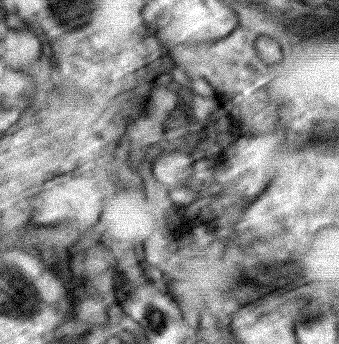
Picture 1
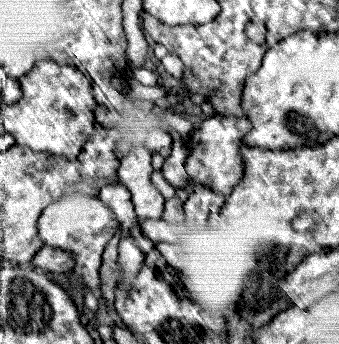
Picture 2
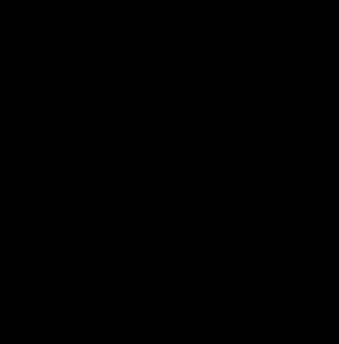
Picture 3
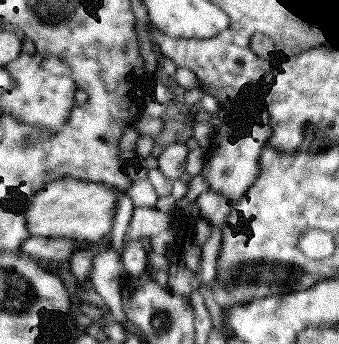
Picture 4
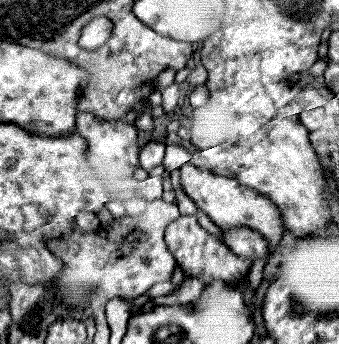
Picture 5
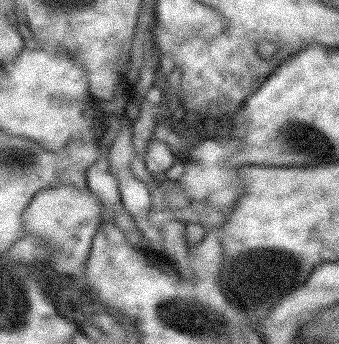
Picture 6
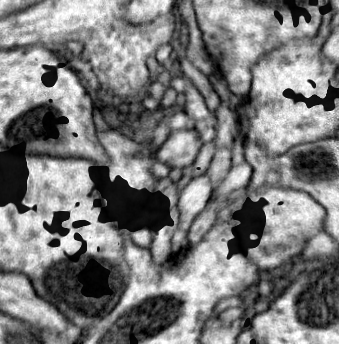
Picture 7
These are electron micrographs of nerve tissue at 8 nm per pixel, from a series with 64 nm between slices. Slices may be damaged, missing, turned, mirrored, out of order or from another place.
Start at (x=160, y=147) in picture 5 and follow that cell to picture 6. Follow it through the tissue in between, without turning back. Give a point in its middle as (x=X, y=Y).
(x=173, y=174)

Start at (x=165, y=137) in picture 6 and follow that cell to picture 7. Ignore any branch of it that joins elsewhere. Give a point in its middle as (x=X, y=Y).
(x=180, y=120)

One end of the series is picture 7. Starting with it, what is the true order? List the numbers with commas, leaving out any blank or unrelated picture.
7, 6, 2, 4, 1, 5

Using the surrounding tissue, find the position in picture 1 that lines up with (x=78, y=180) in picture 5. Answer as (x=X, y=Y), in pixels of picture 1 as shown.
(x=287, y=195)

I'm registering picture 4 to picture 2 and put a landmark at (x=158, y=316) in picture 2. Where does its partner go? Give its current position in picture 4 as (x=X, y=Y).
(x=154, y=309)

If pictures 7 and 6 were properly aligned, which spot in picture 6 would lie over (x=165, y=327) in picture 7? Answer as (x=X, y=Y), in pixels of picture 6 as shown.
(x=177, y=330)

